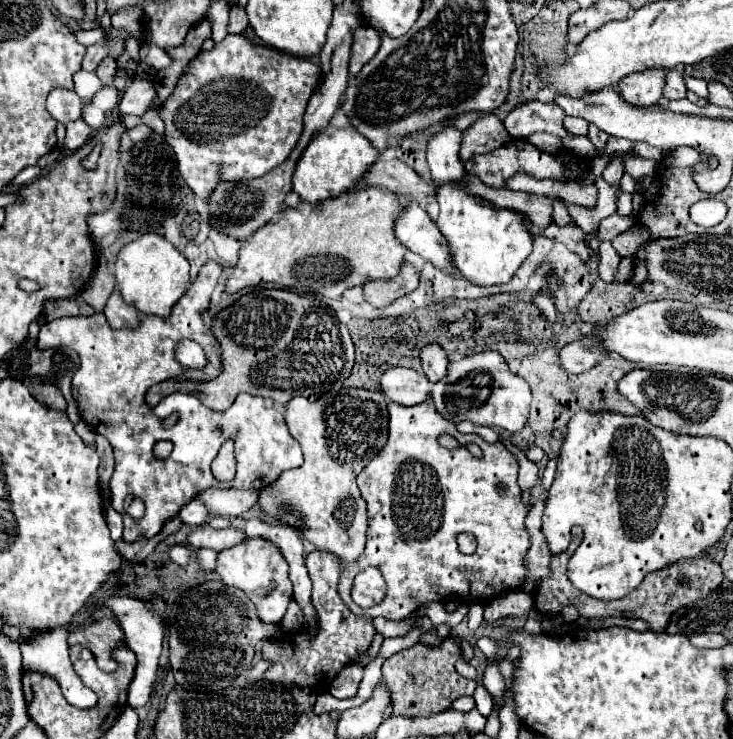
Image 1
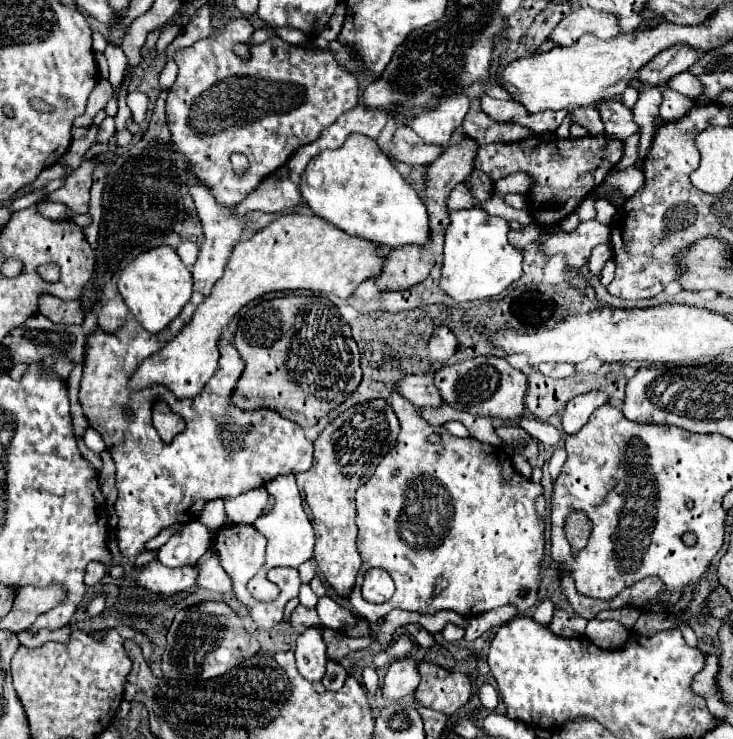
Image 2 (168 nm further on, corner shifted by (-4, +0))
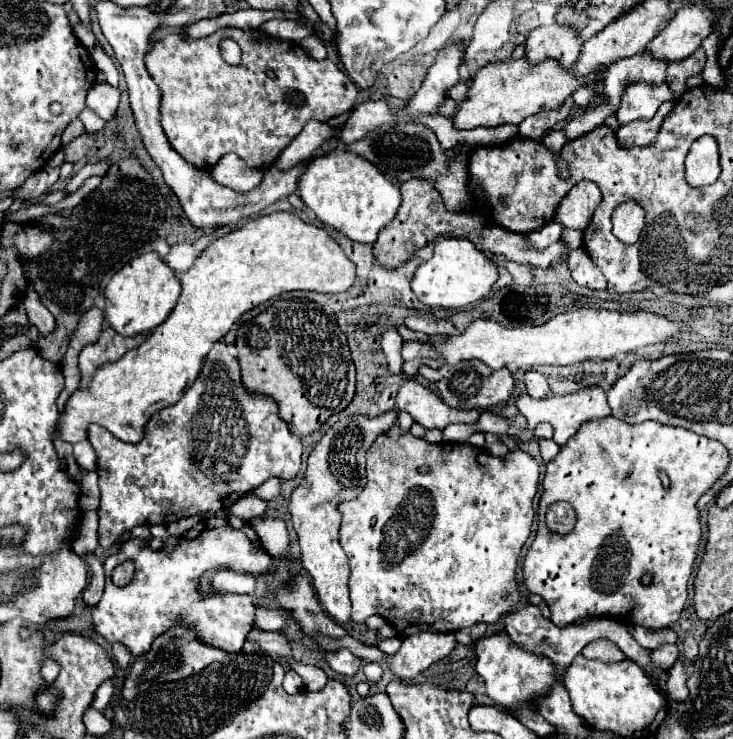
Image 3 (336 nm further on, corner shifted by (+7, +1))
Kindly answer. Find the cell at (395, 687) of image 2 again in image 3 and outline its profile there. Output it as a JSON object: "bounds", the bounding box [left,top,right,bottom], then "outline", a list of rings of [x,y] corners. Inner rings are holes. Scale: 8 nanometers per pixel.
{"bounds":[388,632,456,680],"outline":[[[418,632],[402,640],[400,650],[394,656],[388,656],[390,670],[400,680],[414,680],[422,674],[432,662],[438,662],[456,646],[454,634],[438,634],[438,632]]]}

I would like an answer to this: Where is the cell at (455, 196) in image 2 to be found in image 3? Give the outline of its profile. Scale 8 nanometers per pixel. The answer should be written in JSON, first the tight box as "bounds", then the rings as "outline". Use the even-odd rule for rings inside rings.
{"bounds":[346,124,496,212],"outline":[[[382,124],[380,128],[368,132],[368,136],[364,136],[364,138],[360,138],[360,140],[348,144],[346,150],[348,150],[348,152],[354,152],[354,154],[358,154],[358,156],[362,156],[364,160],[368,160],[370,164],[374,164],[382,174],[390,176],[392,180],[398,180],[398,182],[406,182],[406,180],[412,180],[412,178],[428,180],[428,182],[440,192],[440,196],[442,196],[442,200],[444,200],[444,206],[446,206],[450,212],[460,212],[460,210],[462,210],[462,202],[468,200],[468,192],[464,192],[464,182],[462,182],[462,178],[466,178],[468,152],[474,150],[474,148],[478,148],[478,146],[496,146],[496,144],[494,144],[494,142],[490,142],[490,144],[458,144],[458,146],[452,150],[454,156],[448,158],[446,152],[440,148],[436,134],[434,134],[430,128],[426,128],[426,126],[422,126],[422,124]]]}

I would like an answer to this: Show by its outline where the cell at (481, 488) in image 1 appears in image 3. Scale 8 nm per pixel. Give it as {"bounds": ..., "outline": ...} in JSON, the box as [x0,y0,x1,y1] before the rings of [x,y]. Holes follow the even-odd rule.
{"bounds":[340,426,540,638],"outline":[[[396,426],[388,432],[380,434],[370,450],[366,452],[366,474],[368,482],[362,494],[356,500],[340,504],[342,512],[342,526],[340,526],[340,544],[348,556],[350,564],[350,600],[352,600],[352,620],[364,622],[368,616],[382,616],[390,622],[400,638],[410,636],[412,632],[426,632],[428,626],[436,632],[458,632],[462,628],[476,626],[480,622],[494,624],[506,612],[518,606],[520,602],[520,584],[516,582],[516,564],[520,558],[520,550],[530,536],[532,518],[534,518],[534,496],[538,490],[538,476],[540,468],[536,460],[524,450],[512,450],[504,458],[494,458],[482,448],[458,446],[458,444],[428,444],[422,438],[414,438],[410,432],[400,436]],[[420,466],[430,466],[430,472],[420,472]]]}

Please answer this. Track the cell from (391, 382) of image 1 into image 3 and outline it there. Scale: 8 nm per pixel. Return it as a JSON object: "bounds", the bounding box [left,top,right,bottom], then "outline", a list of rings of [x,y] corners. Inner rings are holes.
{"bounds":[396,380,480,430],"outline":[[[406,380],[400,386],[396,406],[404,412],[408,412],[414,422],[430,428],[444,430],[448,424],[462,422],[462,424],[474,424],[480,418],[478,410],[456,410],[446,406],[430,388],[422,386],[418,380]]]}

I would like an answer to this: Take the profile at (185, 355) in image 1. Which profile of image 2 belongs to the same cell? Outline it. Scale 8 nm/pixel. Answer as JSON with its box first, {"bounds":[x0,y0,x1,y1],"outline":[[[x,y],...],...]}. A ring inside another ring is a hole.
{"bounds":[131,213,387,397],"outline":[[[285,213],[285,215],[277,217],[267,227],[263,227],[255,237],[235,245],[235,249],[233,249],[233,253],[227,261],[225,273],[215,283],[209,297],[197,307],[193,319],[181,329],[181,333],[175,339],[171,339],[159,353],[151,355],[149,359],[145,359],[141,363],[141,367],[135,371],[135,375],[131,379],[131,389],[141,389],[141,387],[147,387],[147,385],[153,385],[153,383],[163,383],[177,397],[197,395],[203,389],[203,385],[211,379],[211,375],[217,371],[217,359],[219,359],[217,341],[221,337],[223,327],[229,325],[233,315],[243,305],[247,305],[251,299],[257,299],[259,295],[269,293],[269,291],[295,291],[295,289],[333,293],[341,299],[347,299],[359,283],[381,275],[381,269],[385,265],[387,257],[383,257],[379,249],[381,249],[381,245],[377,245],[377,243],[373,243],[365,237],[349,237],[345,231],[337,229],[335,225],[323,221],[317,215]]]}

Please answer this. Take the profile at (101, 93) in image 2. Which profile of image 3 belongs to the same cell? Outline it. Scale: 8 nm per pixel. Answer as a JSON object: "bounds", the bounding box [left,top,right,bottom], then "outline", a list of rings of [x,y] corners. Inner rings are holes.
{"bounds":[62,118,84,146],"outline":[[[78,118],[78,120],[72,120],[72,124],[64,130],[64,134],[62,134],[62,146],[66,146],[68,142],[72,142],[74,138],[78,138],[80,134],[84,134],[84,124]]]}

